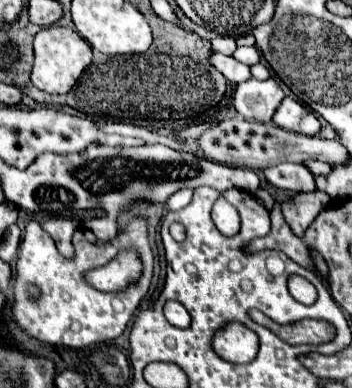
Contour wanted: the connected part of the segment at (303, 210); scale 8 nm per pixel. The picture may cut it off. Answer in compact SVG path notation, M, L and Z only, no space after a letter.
M322 191L296 193L288 201L282 203L282 213L286 223L292 227L296 235L302 235L306 227L314 221L314 217L330 203L330 197Z

